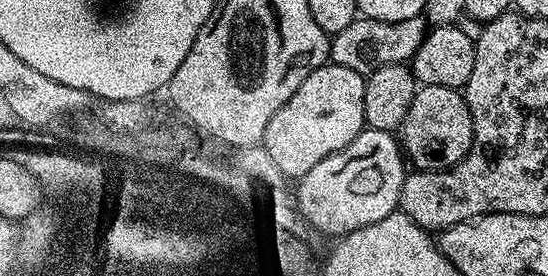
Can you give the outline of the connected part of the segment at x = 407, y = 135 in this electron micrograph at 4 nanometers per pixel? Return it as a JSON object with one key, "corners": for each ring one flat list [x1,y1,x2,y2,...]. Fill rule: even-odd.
{"corners":[[420,86,416,90,401,128,401,147,412,168,445,171,463,160,474,140,475,120,471,108,456,88]]}

